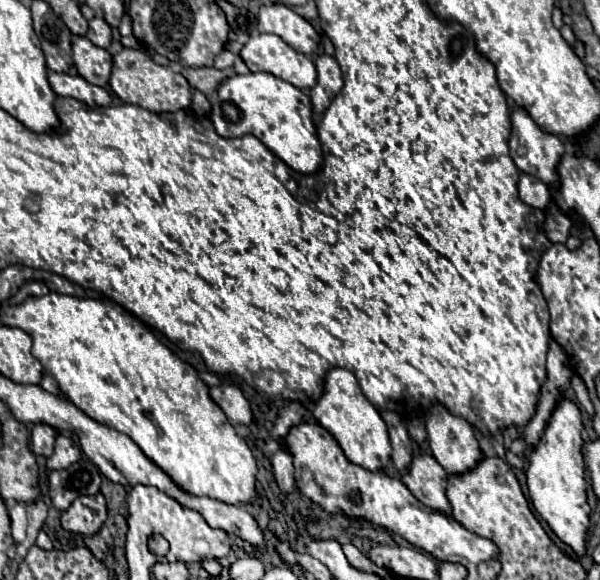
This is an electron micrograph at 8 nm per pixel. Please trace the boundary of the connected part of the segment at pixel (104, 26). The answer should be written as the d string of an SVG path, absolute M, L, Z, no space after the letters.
M94 17L90 19L90 31L86 35L94 45L102 47L102 49L108 49L110 47L110 41L112 41L112 31L110 31L110 25L100 19L100 17Z

